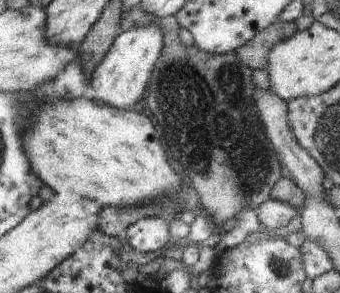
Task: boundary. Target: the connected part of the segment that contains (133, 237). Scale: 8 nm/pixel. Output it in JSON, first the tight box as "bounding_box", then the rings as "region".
{"bounding_box":[123,217,169,253],"region":[[[145,217],[132,223],[123,233],[134,251],[153,253],[169,243],[169,221],[165,217]]]}

